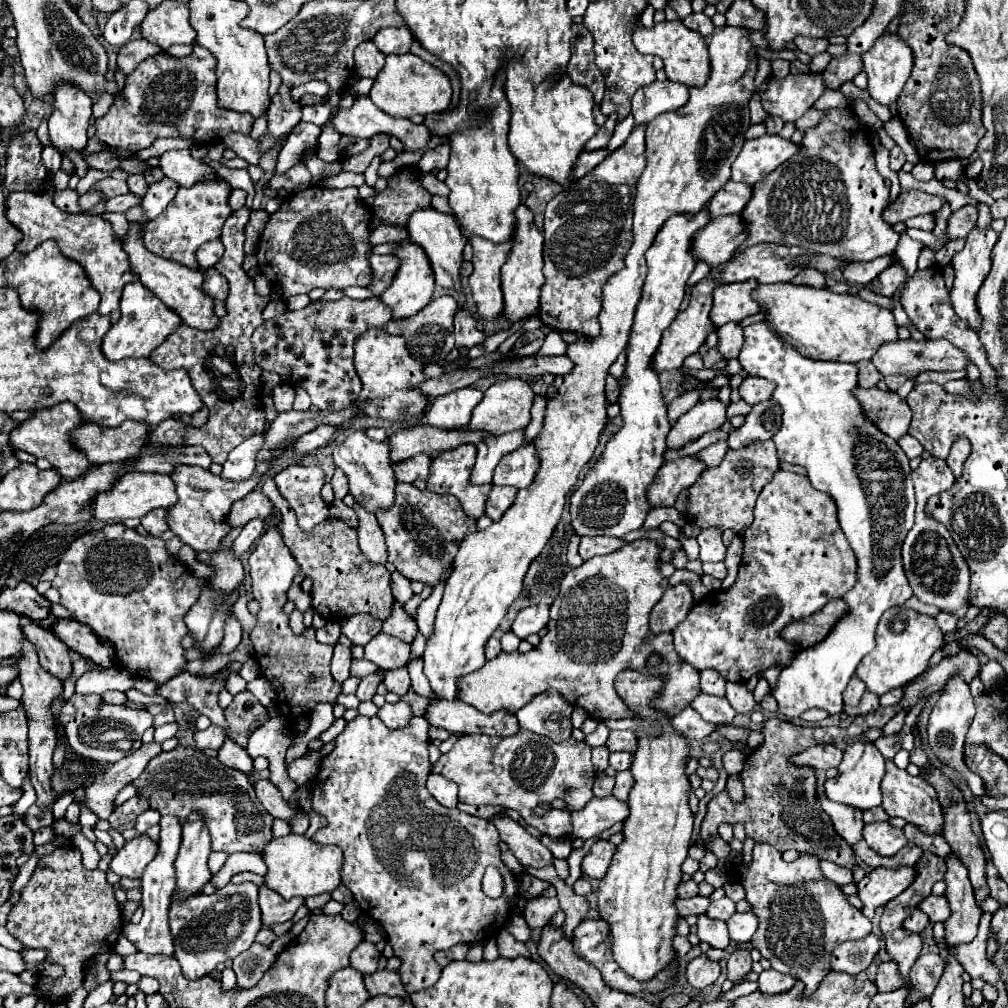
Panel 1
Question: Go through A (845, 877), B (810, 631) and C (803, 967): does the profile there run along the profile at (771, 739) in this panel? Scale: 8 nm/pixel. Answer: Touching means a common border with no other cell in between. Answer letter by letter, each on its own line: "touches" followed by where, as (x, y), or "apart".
A: touches (836, 863)
B: apart
C: touches (769, 845)

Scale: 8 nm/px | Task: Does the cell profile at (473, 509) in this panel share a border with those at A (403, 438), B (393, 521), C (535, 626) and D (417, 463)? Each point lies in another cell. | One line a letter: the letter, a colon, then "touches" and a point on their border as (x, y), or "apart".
A: touches (459, 446)
B: touches (457, 499)
C: apart
D: touches (429, 469)

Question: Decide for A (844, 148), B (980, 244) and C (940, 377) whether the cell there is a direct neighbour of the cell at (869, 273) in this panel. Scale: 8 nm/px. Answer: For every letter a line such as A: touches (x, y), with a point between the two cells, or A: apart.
A: touches (871, 259)
B: apart
C: apart

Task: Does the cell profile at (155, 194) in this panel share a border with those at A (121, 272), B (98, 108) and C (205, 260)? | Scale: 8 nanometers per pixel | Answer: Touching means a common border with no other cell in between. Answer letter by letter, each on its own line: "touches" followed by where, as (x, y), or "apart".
A: apart
B: apart
C: apart

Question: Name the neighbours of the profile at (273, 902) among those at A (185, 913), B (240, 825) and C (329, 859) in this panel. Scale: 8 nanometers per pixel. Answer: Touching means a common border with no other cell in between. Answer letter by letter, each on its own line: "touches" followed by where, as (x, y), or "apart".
A: touches (259, 907)
B: apart
C: touches (283, 896)

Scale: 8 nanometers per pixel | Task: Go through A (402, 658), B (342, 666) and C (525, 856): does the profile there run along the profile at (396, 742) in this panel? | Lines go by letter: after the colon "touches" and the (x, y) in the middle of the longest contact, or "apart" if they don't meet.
A: apart
B: apart
C: touches (497, 830)

